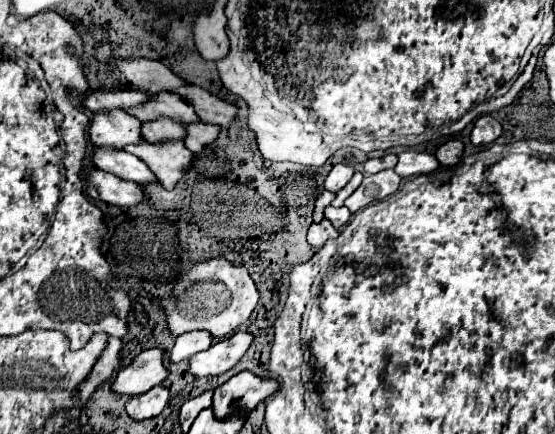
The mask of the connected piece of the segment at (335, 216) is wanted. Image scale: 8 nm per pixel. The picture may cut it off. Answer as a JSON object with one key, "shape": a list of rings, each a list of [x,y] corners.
{"shape":[[[327,206],[325,208],[325,218],[335,226],[335,228],[343,228],[349,220],[351,220],[351,212],[347,206],[341,206],[341,208],[335,208],[335,206]]]}

